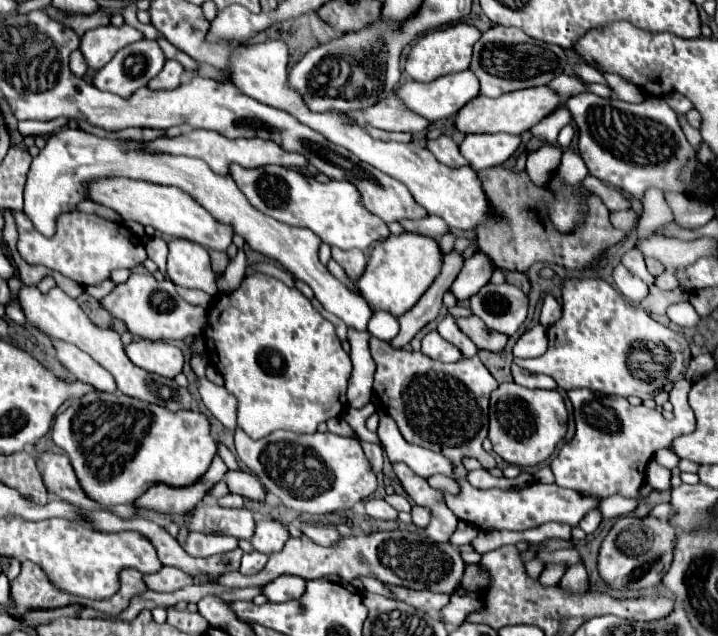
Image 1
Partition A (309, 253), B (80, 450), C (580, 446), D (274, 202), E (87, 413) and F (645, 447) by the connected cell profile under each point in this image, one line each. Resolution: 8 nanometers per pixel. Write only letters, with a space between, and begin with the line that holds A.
A
B E
C F
D

